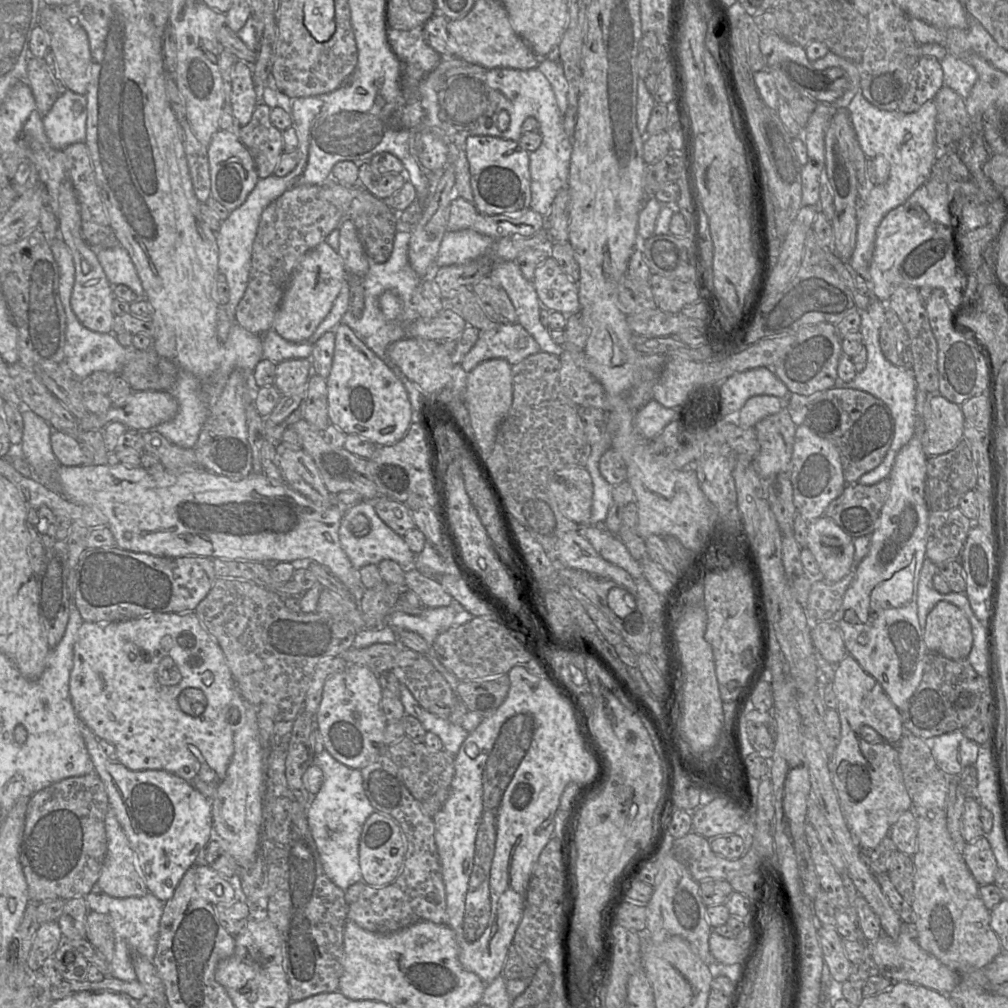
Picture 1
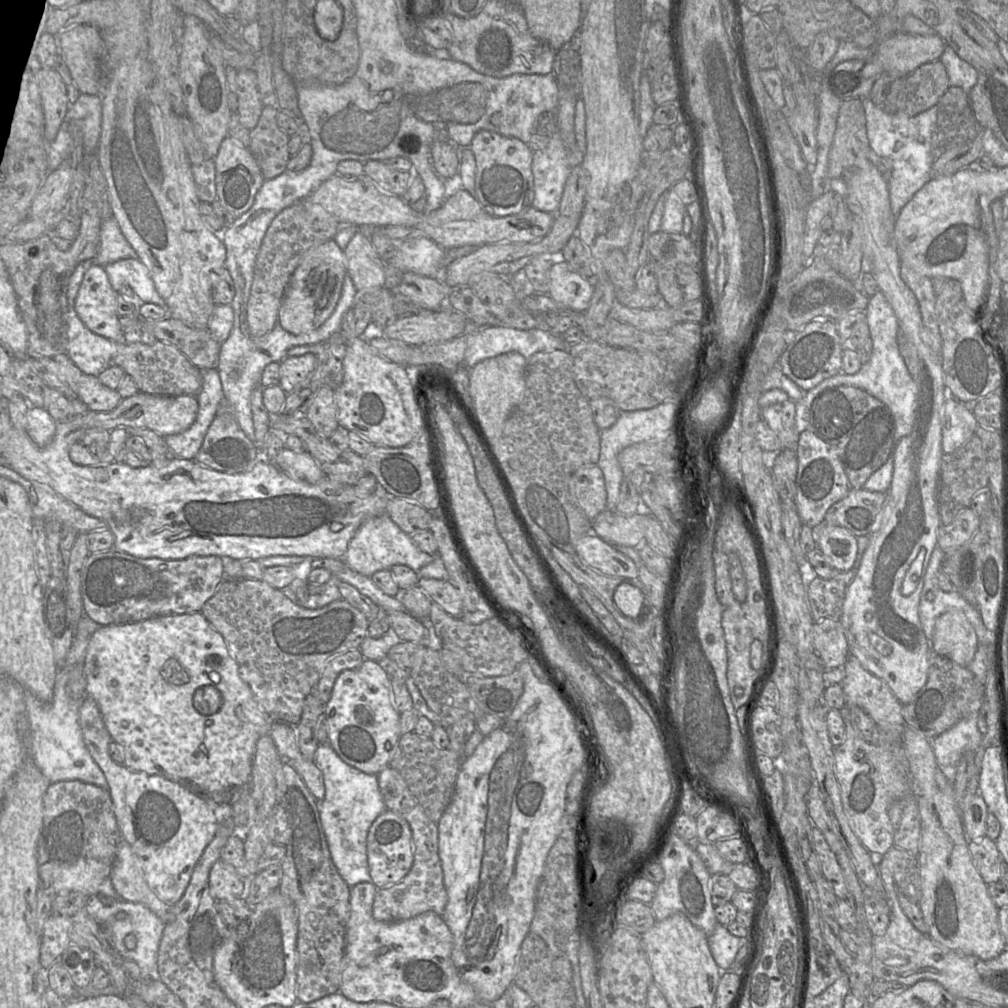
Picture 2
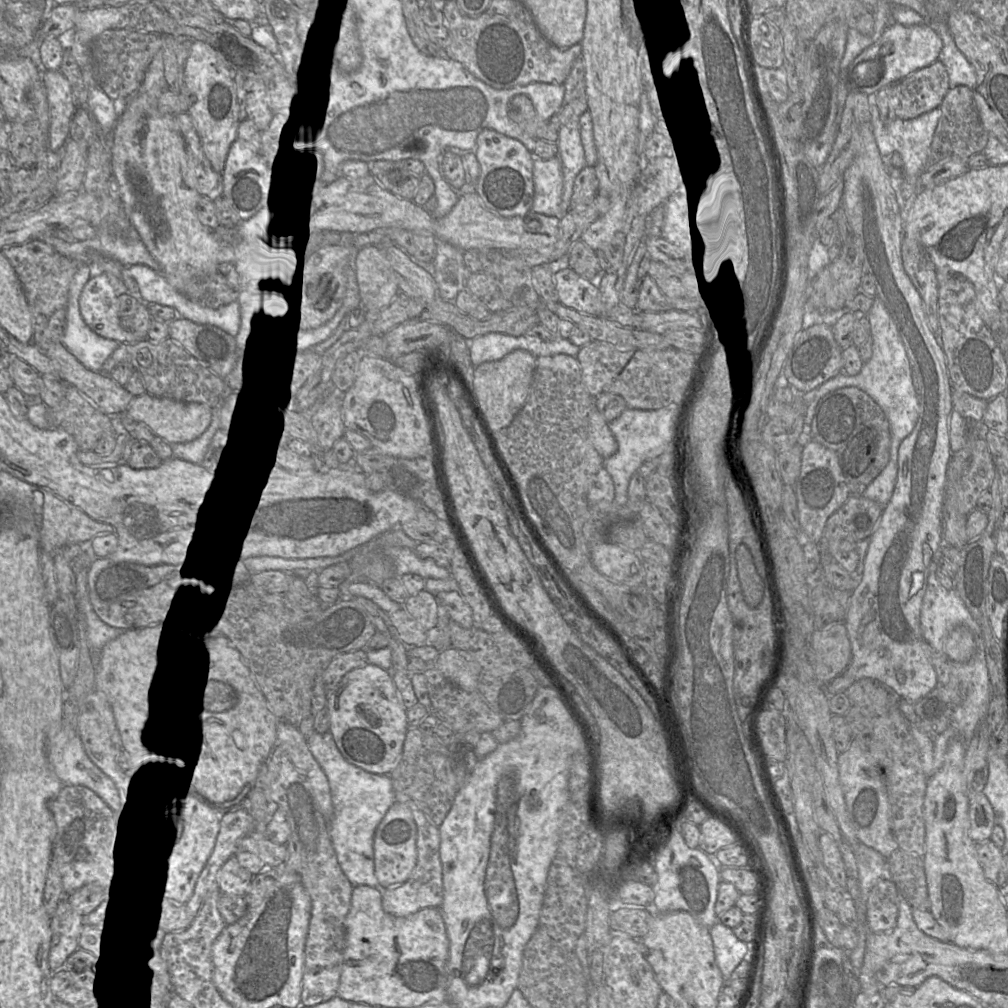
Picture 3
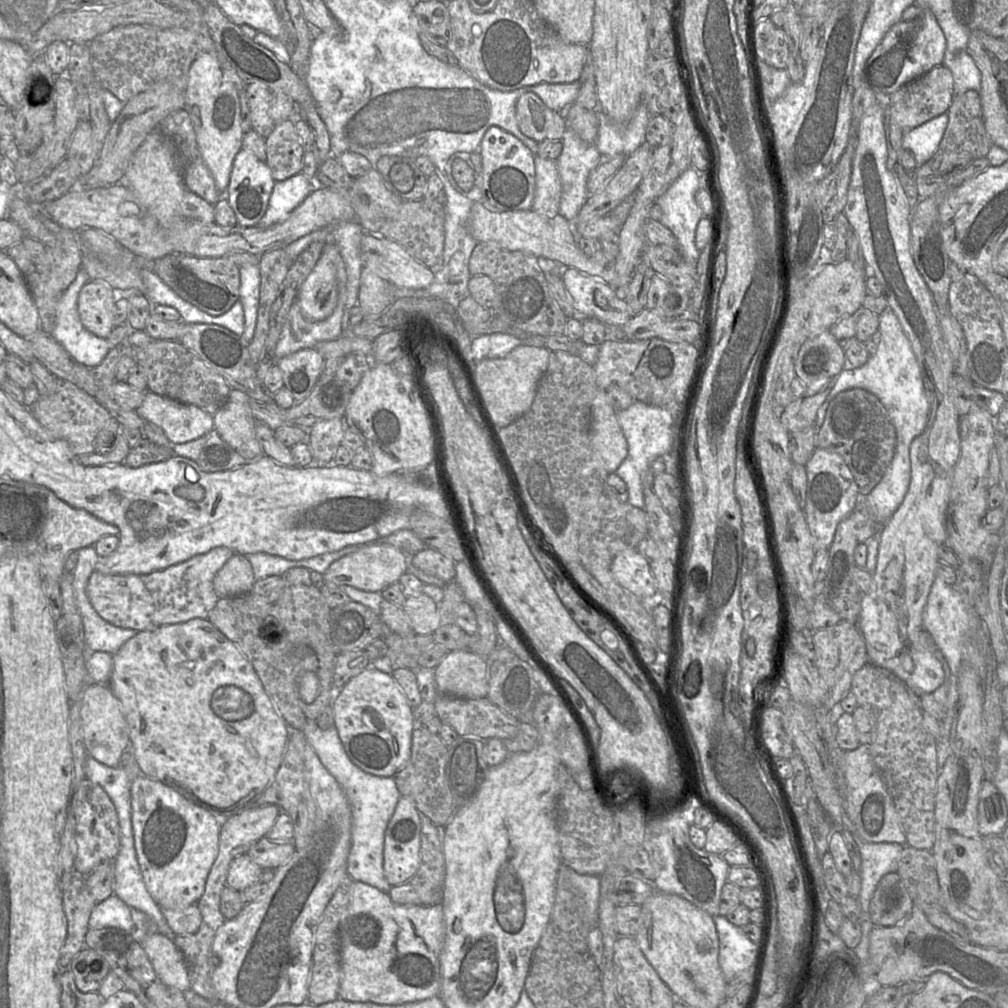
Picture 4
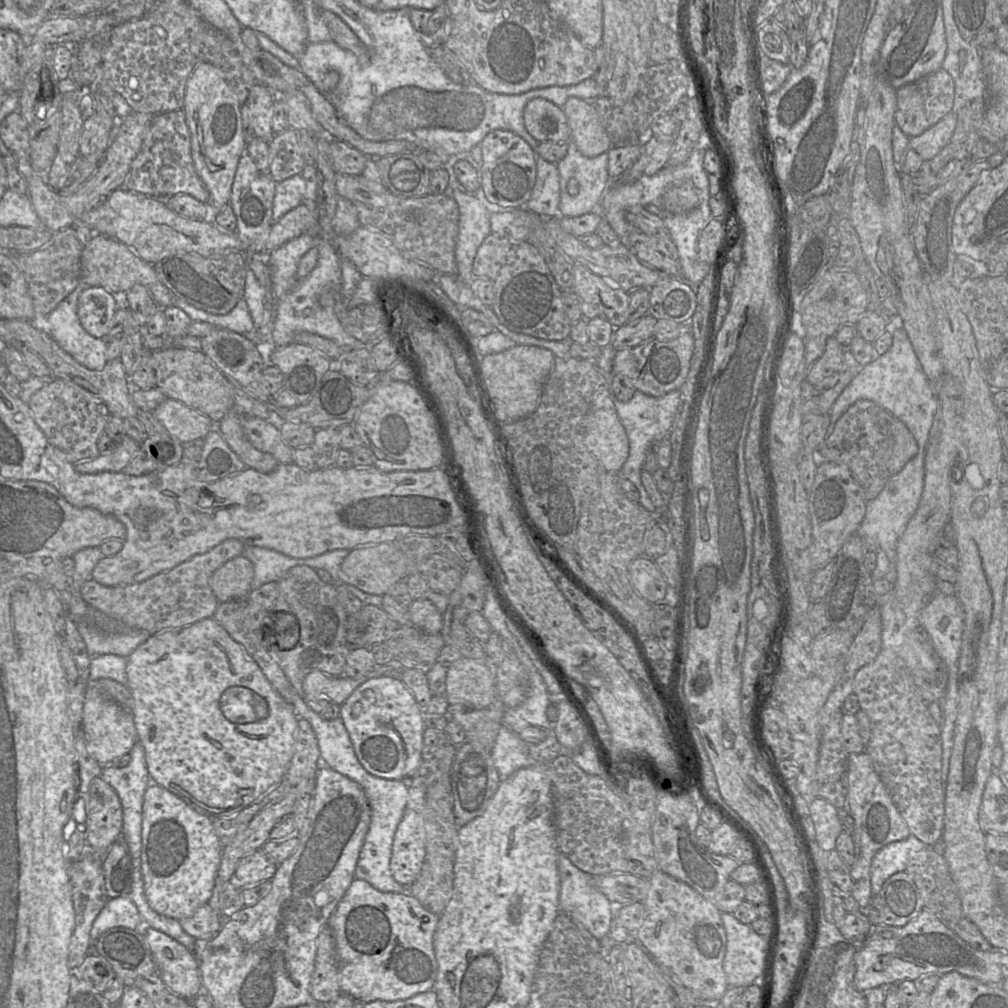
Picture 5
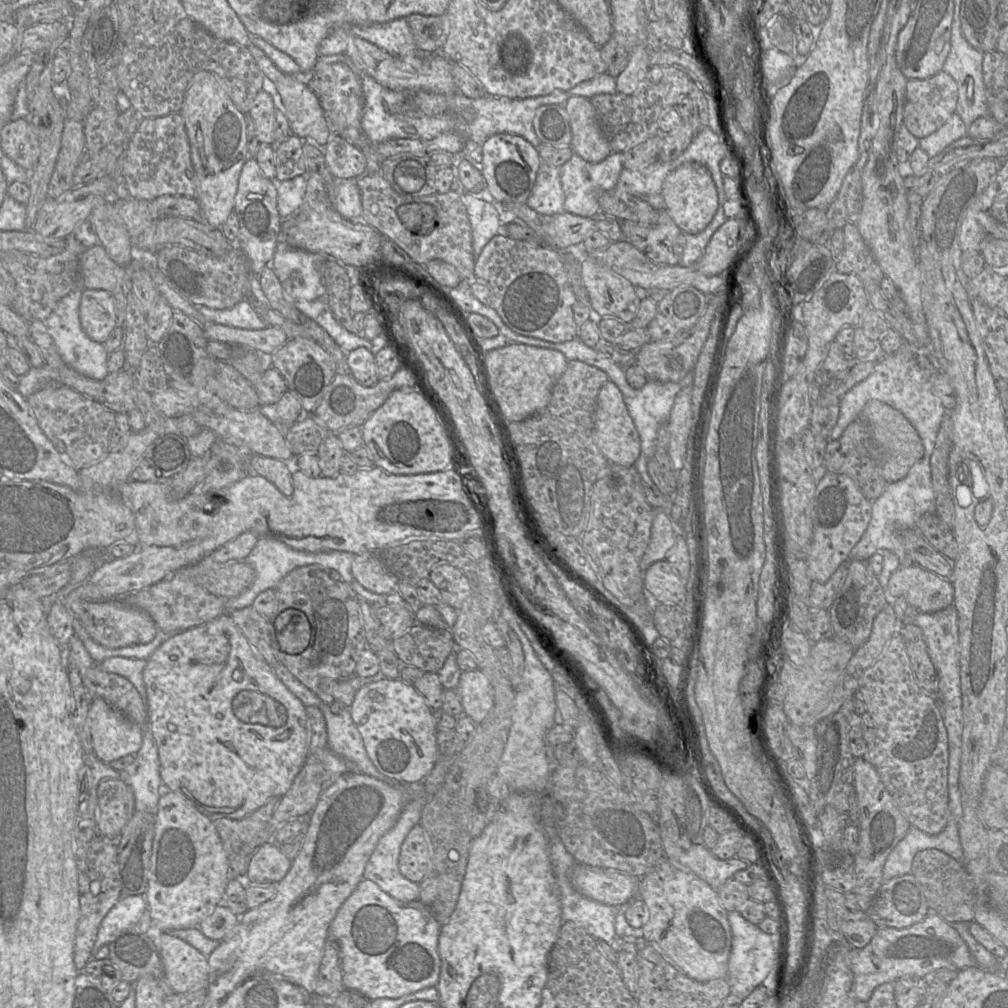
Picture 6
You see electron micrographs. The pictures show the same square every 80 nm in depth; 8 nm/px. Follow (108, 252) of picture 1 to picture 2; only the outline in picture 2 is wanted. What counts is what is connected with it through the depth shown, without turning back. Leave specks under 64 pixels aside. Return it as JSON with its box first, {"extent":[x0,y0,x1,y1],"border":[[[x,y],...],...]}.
{"extent":[104,258,164,306],"border":[[[138,258],[120,259],[105,265],[104,269],[114,290],[129,285],[142,302],[164,306],[147,267]]]}

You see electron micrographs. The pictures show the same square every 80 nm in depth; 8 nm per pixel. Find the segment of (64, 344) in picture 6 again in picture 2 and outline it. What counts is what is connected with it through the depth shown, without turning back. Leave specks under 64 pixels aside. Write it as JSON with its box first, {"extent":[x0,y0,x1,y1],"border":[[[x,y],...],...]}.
{"extent":[66,261,119,376],"border":[[[93,261],[78,264],[69,277],[66,353],[82,372],[98,376],[112,364],[113,355],[119,344],[92,332],[84,325],[75,310],[77,293],[91,262]]]}

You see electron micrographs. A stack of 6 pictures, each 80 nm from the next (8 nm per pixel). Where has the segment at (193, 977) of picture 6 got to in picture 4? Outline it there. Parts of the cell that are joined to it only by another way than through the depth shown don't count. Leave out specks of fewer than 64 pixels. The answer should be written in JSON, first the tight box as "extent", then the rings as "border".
{"extent":[142,933,191,993],"border":[[[154,933],[142,945],[157,976],[164,984],[182,993],[191,992],[185,959],[172,937]]]}

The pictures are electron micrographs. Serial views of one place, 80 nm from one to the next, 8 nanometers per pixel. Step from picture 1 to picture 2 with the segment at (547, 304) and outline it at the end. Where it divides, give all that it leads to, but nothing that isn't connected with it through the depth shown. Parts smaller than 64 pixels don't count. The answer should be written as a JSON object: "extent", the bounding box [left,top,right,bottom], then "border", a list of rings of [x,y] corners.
{"extent":[548,261,594,312],"border":[[[556,261],[549,272],[548,295],[561,305],[578,312],[584,312],[590,305],[594,285],[574,271],[565,261]]]}

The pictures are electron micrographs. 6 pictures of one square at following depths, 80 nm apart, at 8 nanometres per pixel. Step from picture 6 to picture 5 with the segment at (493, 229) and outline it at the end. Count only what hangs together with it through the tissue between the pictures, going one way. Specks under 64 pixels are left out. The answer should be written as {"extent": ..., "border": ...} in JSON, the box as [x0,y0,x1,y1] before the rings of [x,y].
{"extent":[452,189,491,283],"border":[[[452,189],[459,207],[459,232],[455,245],[455,276],[463,283],[473,279],[472,265],[483,240],[491,234],[491,212],[475,197]]]}

